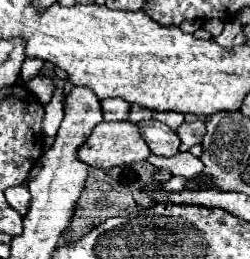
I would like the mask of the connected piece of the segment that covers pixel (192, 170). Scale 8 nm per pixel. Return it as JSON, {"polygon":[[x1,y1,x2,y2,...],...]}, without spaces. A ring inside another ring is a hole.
{"polygon":[[176,153,174,157,158,157,158,155,152,155,148,159,148,163,160,167,160,169,166,169,170,171,172,175,180,175,180,177,186,177,186,179,192,179,196,177,198,173,202,173,202,159,200,157,194,157,192,153]]}

